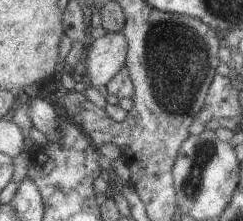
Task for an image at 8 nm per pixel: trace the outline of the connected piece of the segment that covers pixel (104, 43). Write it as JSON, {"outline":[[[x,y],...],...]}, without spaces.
{"outline":[[[122,32],[95,39],[86,49],[82,71],[93,86],[107,85],[126,65],[128,43]]]}

